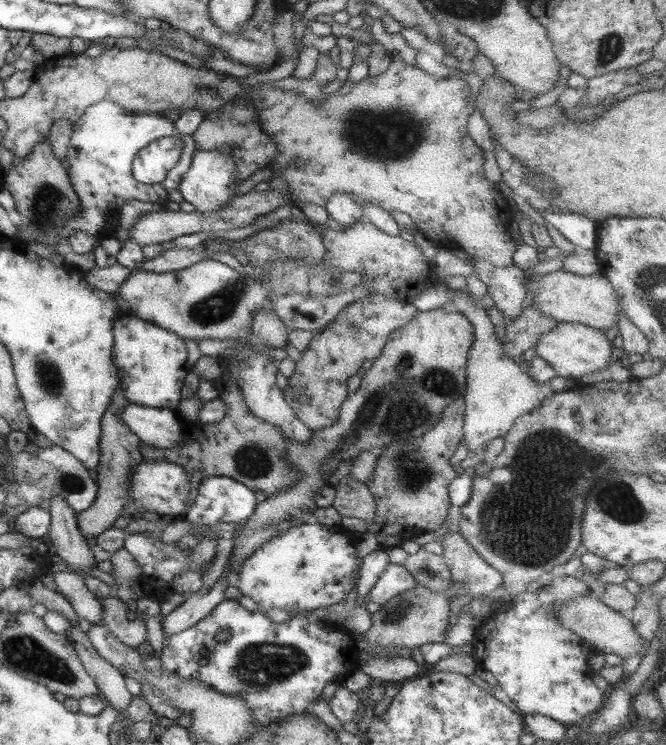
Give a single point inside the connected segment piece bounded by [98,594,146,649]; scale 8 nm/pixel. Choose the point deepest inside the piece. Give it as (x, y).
(131, 632)

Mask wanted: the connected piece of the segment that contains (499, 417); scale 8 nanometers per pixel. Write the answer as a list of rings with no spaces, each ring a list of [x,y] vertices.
[[[454,290],[448,308],[461,313],[471,323],[474,339],[467,354],[466,392],[464,402],[462,440],[468,453],[481,454],[486,444],[497,437],[503,437],[511,429],[515,420],[538,404],[549,394],[567,391],[577,387],[578,381],[555,376],[547,383],[535,383],[523,373],[516,360],[509,359],[501,352],[501,344],[486,311],[479,308],[467,292]]]

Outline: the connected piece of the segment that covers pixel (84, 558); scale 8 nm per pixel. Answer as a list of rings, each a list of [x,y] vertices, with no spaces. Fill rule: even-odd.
[[[53,496],[49,503],[50,525],[46,537],[54,548],[54,554],[66,562],[67,569],[83,580],[88,570],[96,566],[85,538],[76,525],[76,512],[61,500]]]

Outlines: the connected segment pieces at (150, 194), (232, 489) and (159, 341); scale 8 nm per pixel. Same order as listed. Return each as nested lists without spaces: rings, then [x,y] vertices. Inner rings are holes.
[[[100,100],[84,110],[76,124],[73,124],[64,164],[82,210],[60,228],[58,252],[65,250],[66,240],[73,232],[86,232],[95,236],[98,241],[109,237],[111,230],[117,226],[117,210],[127,199],[159,200],[165,192],[175,190],[180,185],[182,176],[190,169],[192,155],[197,147],[192,134],[177,134],[177,131],[174,122],[169,121],[163,113],[126,114],[122,113],[118,104],[108,100]],[[166,136],[176,136],[184,142],[179,161],[158,186],[144,186],[133,180],[130,168],[137,152],[148,142]]]
[[[224,476],[201,480],[197,496],[183,518],[192,524],[246,521],[258,503],[252,490],[235,481]]]
[[[120,313],[112,324],[111,363],[117,372],[118,385],[125,401],[142,407],[172,411],[180,402],[180,389],[190,368],[185,365],[187,350],[184,339],[136,316]]]

